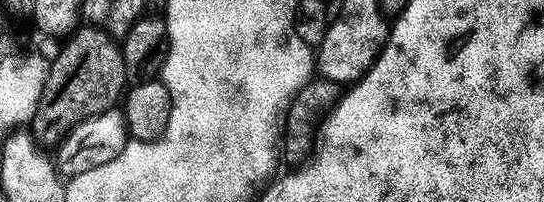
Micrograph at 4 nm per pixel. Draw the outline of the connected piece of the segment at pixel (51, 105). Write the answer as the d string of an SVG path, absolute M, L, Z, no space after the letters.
M83 26L77 27L75 31L71 33L63 41L64 49L57 54L56 57L51 57L48 66L48 77L44 82L44 89L41 92L41 100L39 106L37 106L37 112L34 114L32 121L30 123L30 131L36 138L36 143L41 146L55 146L68 135L70 130L74 130L74 126L78 126L82 122L86 122L86 118L94 118L98 114L103 112L113 111L121 103L122 97L126 92L126 85L129 83L128 75L126 74L126 66L124 65L124 59L122 58L122 50L120 49L120 44L118 43L117 37L111 36L104 28L99 26L87 26L88 28L83 28Z

